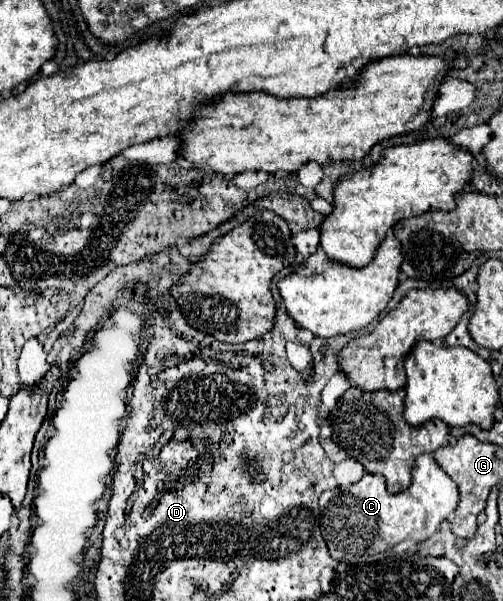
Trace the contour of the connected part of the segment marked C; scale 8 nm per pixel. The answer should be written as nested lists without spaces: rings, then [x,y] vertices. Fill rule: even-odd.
[[[421,454],[415,460],[415,466],[413,466],[413,482],[411,482],[411,486],[405,492],[389,494],[387,488],[385,488],[383,476],[373,476],[373,474],[365,474],[357,484],[351,484],[347,488],[337,488],[337,490],[323,492],[321,498],[319,498],[321,534],[323,534],[325,542],[327,542],[329,554],[335,560],[351,562],[353,558],[373,556],[373,554],[385,552],[385,550],[393,548],[395,544],[399,544],[403,540],[423,542],[423,540],[431,538],[433,532],[439,528],[439,524],[443,520],[447,520],[447,516],[457,508],[457,504],[459,504],[457,484],[447,476],[447,472],[443,472],[439,468],[439,464],[435,462],[433,454]]]

